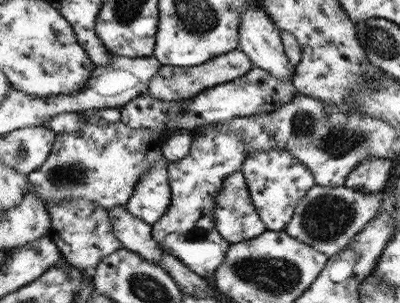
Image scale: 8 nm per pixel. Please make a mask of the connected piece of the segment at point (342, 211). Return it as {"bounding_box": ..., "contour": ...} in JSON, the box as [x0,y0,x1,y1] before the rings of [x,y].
{"bounding_box":[285,184,384,258],"contour":[[[315,184],[298,201],[285,231],[292,238],[309,244],[330,258],[342,252],[364,226],[378,216],[379,210],[382,208],[383,193],[384,190],[364,194],[346,188],[345,185],[334,188]]]}

